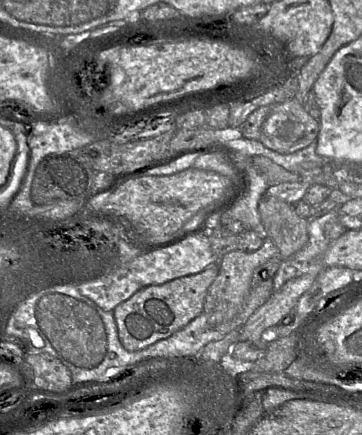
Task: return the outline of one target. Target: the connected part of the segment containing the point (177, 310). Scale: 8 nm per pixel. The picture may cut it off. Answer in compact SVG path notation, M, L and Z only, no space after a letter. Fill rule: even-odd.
M212 264L200 273L177 278L161 285L149 285L134 293L112 311L122 346L129 352L135 352L170 337L185 327L203 312L207 290L219 273L219 265Z

